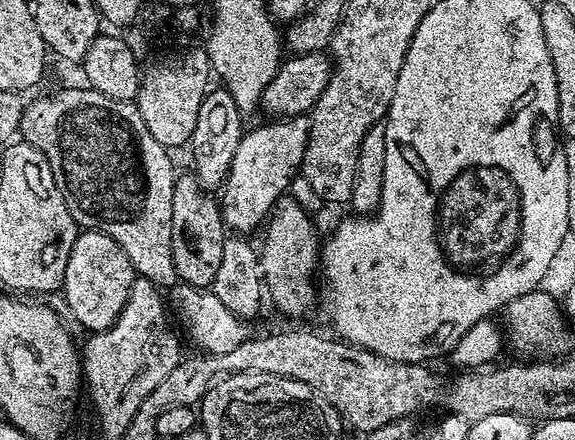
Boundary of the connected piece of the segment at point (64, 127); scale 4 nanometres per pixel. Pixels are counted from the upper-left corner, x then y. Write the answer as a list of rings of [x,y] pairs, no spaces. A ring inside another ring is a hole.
[[[81,87],[62,88],[31,104],[29,101],[22,110],[21,139],[48,158],[56,186],[79,229],[108,234],[128,254],[141,279],[169,290],[179,283],[176,262],[172,262],[172,190],[176,171],[170,161],[171,153],[152,136],[137,103],[113,100],[92,87]]]

